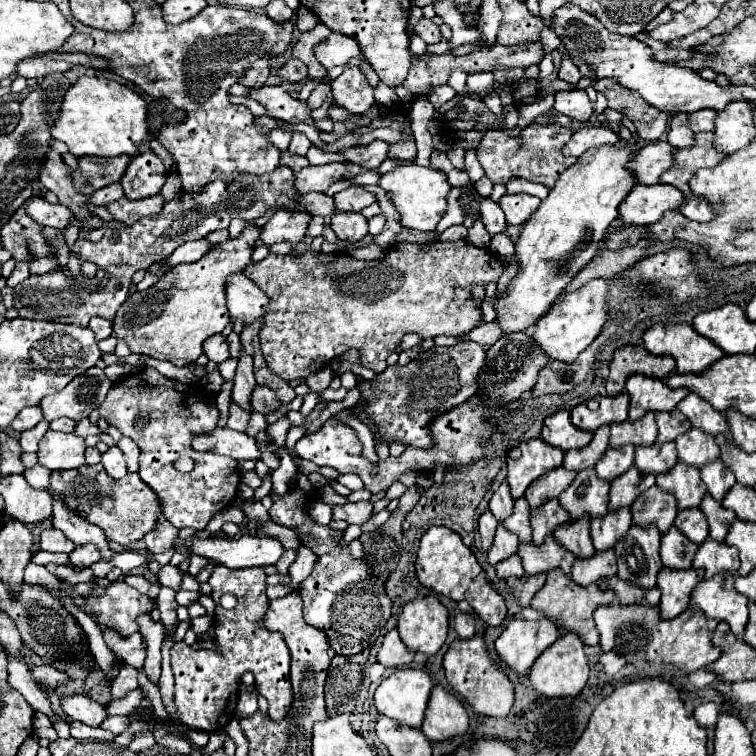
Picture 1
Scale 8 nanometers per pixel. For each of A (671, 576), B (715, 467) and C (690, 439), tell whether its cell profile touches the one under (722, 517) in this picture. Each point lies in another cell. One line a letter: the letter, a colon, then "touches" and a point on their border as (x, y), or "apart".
A: apart
B: touches (713, 497)
C: apart

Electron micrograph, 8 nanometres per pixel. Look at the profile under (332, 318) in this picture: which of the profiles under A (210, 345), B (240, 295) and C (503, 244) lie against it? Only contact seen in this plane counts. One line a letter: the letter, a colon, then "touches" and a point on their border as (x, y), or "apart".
A: apart
B: touches (260, 289)
C: touches (494, 253)

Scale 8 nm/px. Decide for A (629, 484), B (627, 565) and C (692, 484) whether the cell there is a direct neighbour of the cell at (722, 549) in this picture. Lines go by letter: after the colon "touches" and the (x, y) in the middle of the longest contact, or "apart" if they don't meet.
A: apart
B: apart
C: apart

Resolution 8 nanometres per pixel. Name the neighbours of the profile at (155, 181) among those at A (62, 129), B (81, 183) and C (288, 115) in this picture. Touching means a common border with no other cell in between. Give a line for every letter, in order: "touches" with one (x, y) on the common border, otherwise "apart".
A: touches (138, 148)
B: touches (125, 169)
C: apart

